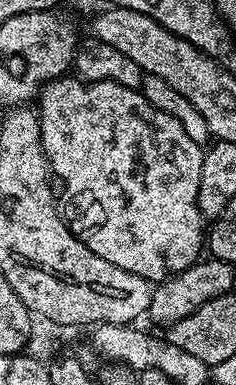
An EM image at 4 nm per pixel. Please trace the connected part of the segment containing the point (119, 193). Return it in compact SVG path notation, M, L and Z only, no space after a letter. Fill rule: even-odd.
M61 75L47 82L38 94L38 116L40 118L40 142L44 148L44 158L48 161L51 176L60 180L58 189L58 212L64 218L68 230L81 241L94 255L106 259L114 267L122 267L122 271L130 271L130 275L138 275L143 281L159 283L167 277L186 271L186 267L195 265L201 260L202 250L206 245L206 219L198 207L198 179L202 179L202 159L204 149L190 135L174 115L166 115L166 111L158 111L152 103L145 99L140 89L131 89L117 81L82 81L75 75Z

